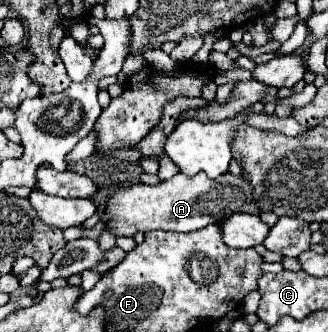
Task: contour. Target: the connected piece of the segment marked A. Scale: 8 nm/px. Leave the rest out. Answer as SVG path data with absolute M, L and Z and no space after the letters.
M180 172L156 186L136 184L116 192L108 200L106 210L108 224L116 236L134 236L136 232L148 230L194 232L212 222L224 222L238 212L260 214L260 208L252 202L252 186L248 184L248 178L244 174L232 176L230 172L214 180L210 180L204 172L198 172L196 176L186 176Z

